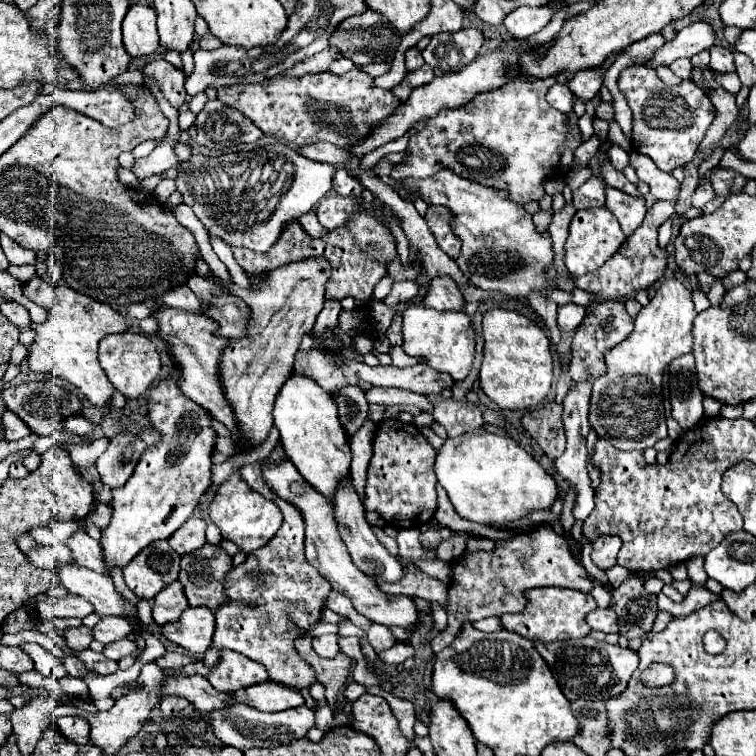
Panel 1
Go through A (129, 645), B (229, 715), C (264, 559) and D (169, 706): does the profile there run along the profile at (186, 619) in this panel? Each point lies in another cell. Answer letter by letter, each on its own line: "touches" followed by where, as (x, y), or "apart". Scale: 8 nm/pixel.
A: apart
B: apart
C: touches (212, 636)
D: apart

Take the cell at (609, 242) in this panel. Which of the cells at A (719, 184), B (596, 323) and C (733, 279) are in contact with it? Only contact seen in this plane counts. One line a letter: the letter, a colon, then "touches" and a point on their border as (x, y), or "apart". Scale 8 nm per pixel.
A: apart
B: apart
C: apart

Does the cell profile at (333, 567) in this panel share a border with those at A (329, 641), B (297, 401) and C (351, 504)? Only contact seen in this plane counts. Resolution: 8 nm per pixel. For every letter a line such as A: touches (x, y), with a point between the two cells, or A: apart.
A: apart
B: touches (307, 480)
C: touches (347, 548)

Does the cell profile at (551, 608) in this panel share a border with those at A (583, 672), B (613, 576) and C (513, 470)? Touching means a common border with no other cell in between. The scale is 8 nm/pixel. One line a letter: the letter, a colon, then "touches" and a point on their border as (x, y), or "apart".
A: touches (561, 640)
B: apart
C: apart

